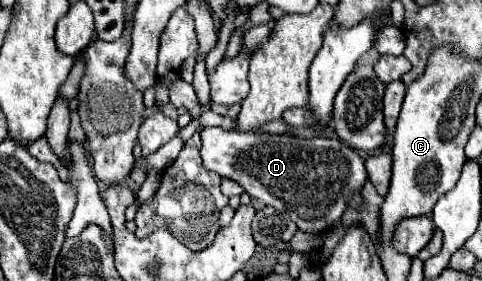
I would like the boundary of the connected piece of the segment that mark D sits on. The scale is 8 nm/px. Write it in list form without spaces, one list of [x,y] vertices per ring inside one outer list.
[[[203,128],[201,130],[201,158],[205,168],[211,172],[217,172],[223,178],[231,178],[237,184],[245,188],[245,192],[263,202],[273,206],[277,212],[287,212],[291,220],[297,224],[301,232],[319,234],[323,232],[331,222],[339,220],[347,196],[351,196],[353,190],[363,188],[367,180],[363,158],[357,154],[357,150],[349,148],[345,142],[337,138],[297,138],[297,136],[279,136],[279,134],[267,134],[267,132],[241,132],[241,130],[223,130],[223,128]]]

